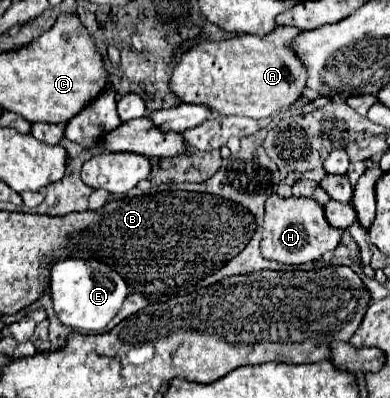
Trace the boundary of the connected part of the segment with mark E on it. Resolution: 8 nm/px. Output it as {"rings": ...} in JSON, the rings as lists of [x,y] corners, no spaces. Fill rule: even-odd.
{"rings":[[[66,258],[56,262],[50,272],[50,290],[52,290],[54,310],[60,322],[92,334],[106,330],[108,322],[120,312],[128,296],[128,286],[118,272],[114,272],[104,262],[84,260],[84,258]]]}

